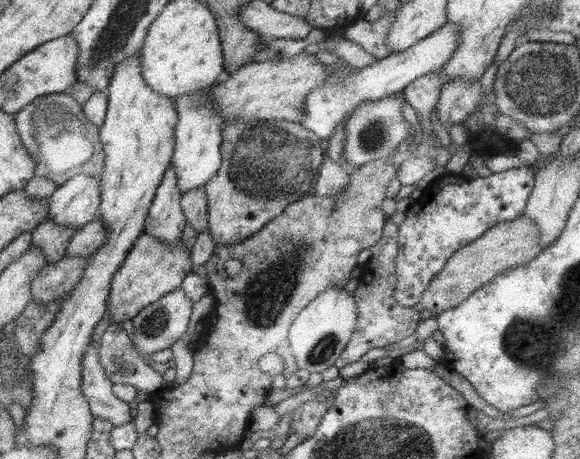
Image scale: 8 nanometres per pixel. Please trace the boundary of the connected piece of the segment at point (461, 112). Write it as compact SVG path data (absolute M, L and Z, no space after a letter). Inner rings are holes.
M444 80L435 103L436 118L446 130L450 126L462 125L465 118L472 115L481 97L480 81Z

